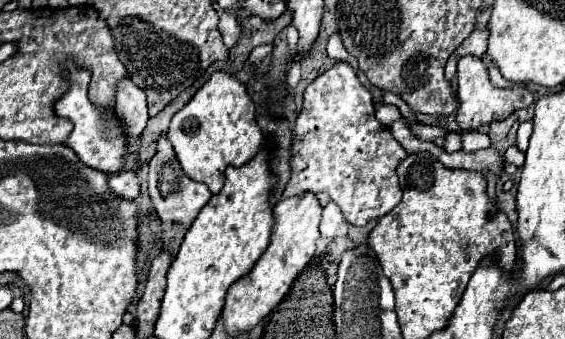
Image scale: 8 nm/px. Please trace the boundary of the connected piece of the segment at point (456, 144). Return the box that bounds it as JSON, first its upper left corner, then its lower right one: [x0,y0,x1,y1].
[442,132,462,153]

